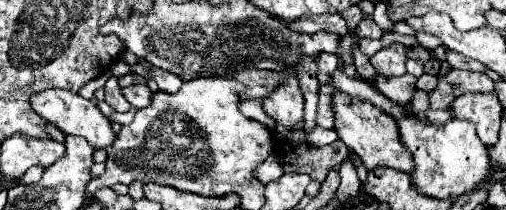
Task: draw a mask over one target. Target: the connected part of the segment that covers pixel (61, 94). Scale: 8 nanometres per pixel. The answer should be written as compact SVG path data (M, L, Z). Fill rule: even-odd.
M50 88L50 90L44 90L44 92L32 94L28 98L28 102L30 102L30 108L38 116L42 116L44 120L58 126L64 134L86 138L88 144L92 144L94 148L108 148L108 146L112 146L112 140L116 138L116 134L112 132L110 120L106 116L102 116L102 112L96 108L96 104L92 104L90 100L86 100L86 98L82 98L82 96L74 94L74 92Z

